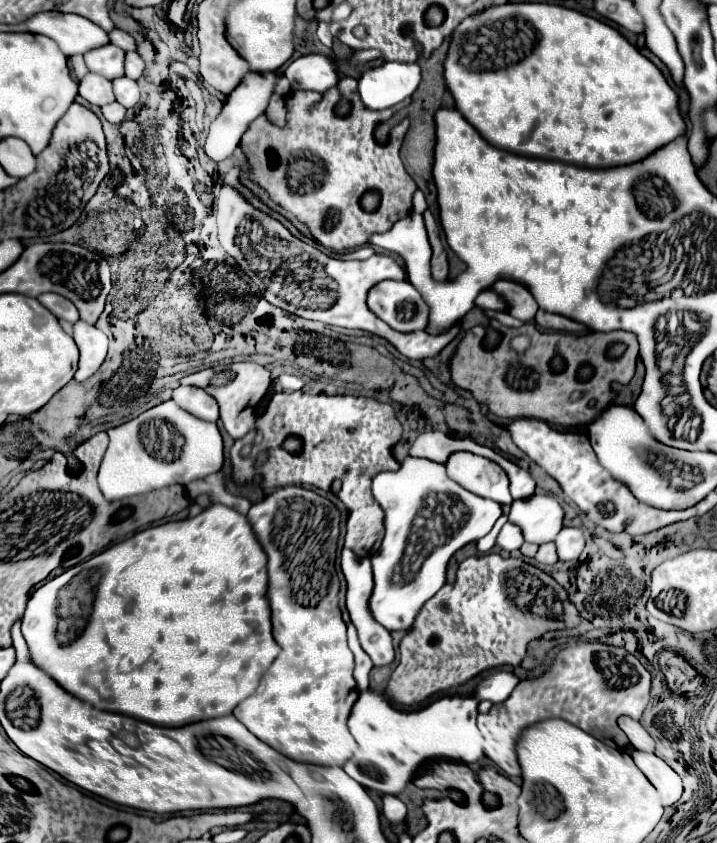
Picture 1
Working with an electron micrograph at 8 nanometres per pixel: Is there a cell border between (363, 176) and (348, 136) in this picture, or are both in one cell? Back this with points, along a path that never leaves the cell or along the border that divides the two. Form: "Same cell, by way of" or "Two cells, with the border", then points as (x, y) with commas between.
Same cell, by way of (345, 161)

